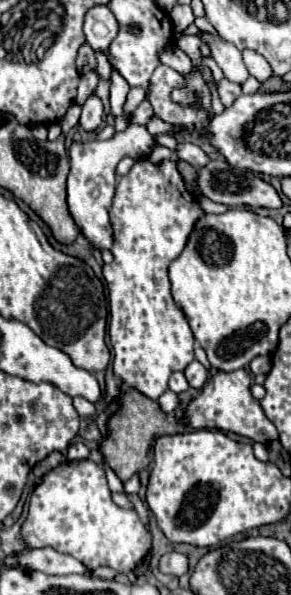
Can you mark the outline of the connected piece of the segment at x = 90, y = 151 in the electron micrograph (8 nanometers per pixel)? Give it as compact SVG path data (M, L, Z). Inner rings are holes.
M131 123L123 133L115 133L113 139L109 141L87 141L79 143L73 141L69 147L69 157L71 157L71 173L67 179L67 203L69 211L79 225L81 233L89 239L91 245L99 249L111 249L113 245L113 229L109 223L109 209L111 201L115 195L115 167L117 163L129 155L133 159L141 159L143 155L149 155L149 147L153 145L153 137L147 131L145 125L135 125Z

